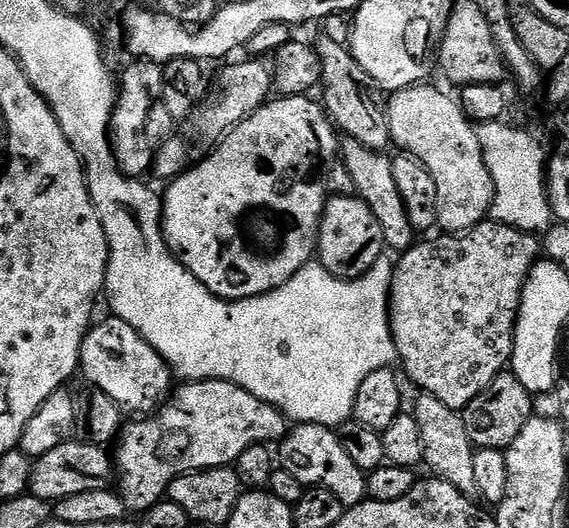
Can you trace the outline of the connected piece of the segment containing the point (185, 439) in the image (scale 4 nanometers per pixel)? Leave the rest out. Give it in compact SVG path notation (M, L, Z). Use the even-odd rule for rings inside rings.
M189 381L181 384L155 413L129 420L121 428L114 445L118 492L129 510L149 509L165 500L176 477L199 469L235 466L246 447L279 443L289 428L290 422L281 409L234 383Z

